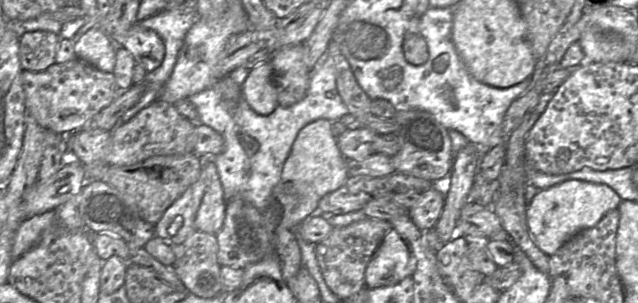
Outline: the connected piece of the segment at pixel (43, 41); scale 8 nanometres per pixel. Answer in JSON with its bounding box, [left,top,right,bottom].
[19,30,60,72]

